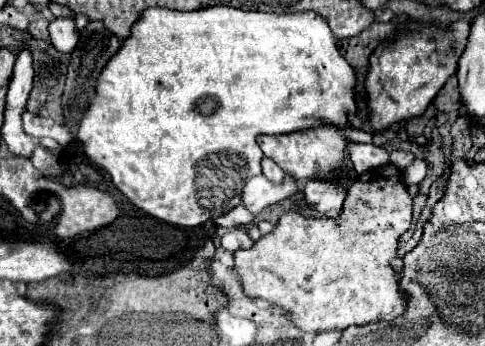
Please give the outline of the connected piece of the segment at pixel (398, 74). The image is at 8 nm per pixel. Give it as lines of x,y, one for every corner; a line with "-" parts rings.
459,20
453,22
451,32
449,28
427,30
415,26
415,30
407,36
391,44
377,46
369,58
369,70
365,74
367,112
347,114
349,128
361,130
365,124
369,124
373,134
381,134
393,124
419,118
427,110
431,100
437,96
437,92
443,88
447,78
457,72
457,60
465,48
467,36
469,22

